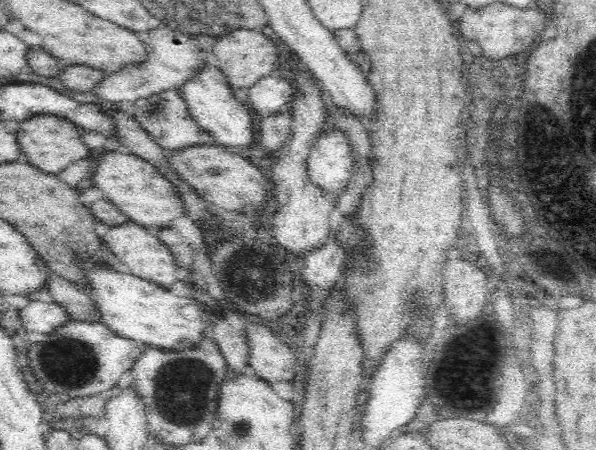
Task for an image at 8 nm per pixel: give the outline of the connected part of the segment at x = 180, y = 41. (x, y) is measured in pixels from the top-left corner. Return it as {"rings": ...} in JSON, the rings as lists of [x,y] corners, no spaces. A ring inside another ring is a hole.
{"rings":[[[161,24],[153,30],[135,32],[145,47],[146,58],[143,63],[134,63],[125,69],[107,73],[92,91],[99,104],[103,101],[110,103],[133,105],[139,98],[148,98],[153,94],[181,87],[184,81],[190,80],[206,62],[203,54],[195,45],[195,37],[175,31]]]}

